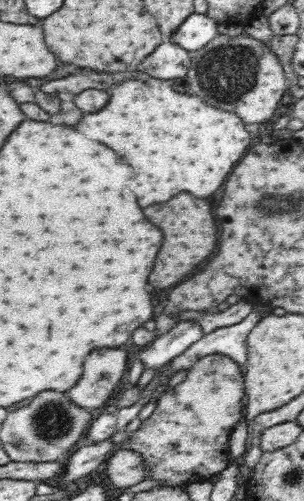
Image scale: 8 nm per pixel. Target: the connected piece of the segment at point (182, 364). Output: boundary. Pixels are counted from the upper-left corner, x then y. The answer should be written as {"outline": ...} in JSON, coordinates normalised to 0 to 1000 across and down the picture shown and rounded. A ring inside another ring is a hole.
{"outline":[[[839,613],[829,619],[826,627],[806,635],[786,647],[773,647],[773,651],[747,651],[747,655],[730,655],[727,659],[701,659],[694,667],[671,667],[661,679],[638,683],[628,691],[615,693],[609,703],[599,703],[589,711],[579,711],[553,733],[553,739],[566,739],[569,745],[582,743],[582,739],[595,739],[605,735],[609,739],[625,737],[661,713],[697,709],[697,707],[724,707],[750,711],[763,715],[799,739],[806,749],[806,723],[813,719],[813,673],[816,667],[826,665],[826,659],[839,657],[839,651],[862,639],[872,623],[895,627],[895,615],[872,613]]]}

